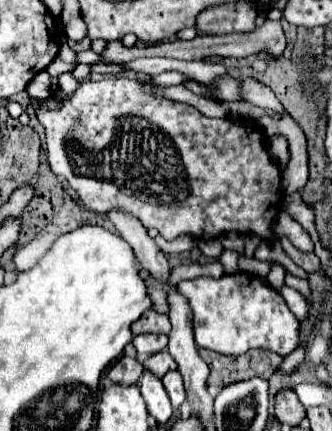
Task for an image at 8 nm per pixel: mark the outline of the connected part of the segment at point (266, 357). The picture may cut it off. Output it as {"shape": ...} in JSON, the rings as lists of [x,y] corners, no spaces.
{"shape":[[[199,349],[199,355],[211,369],[207,379],[209,387],[225,387],[251,377],[269,379],[283,361],[283,357],[279,357],[277,353],[263,349],[251,349],[239,357],[227,357],[215,351]]]}

